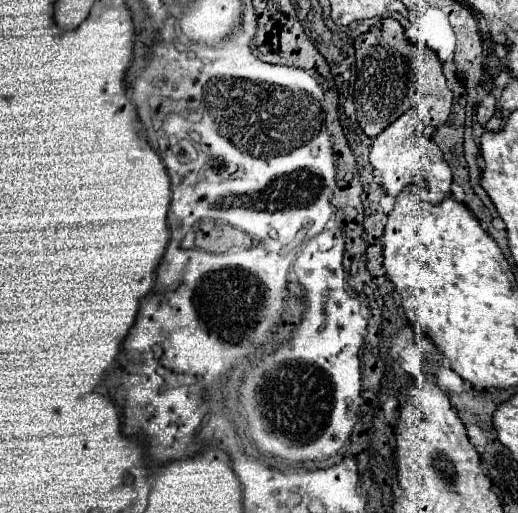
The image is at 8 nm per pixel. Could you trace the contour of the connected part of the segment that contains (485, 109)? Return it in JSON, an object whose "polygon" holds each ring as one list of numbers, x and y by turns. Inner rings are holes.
{"polygon":[[488,94,478,102,478,110,476,110,478,122,486,124,490,120,490,116,494,116,494,112,496,112,496,98,492,94]]}

